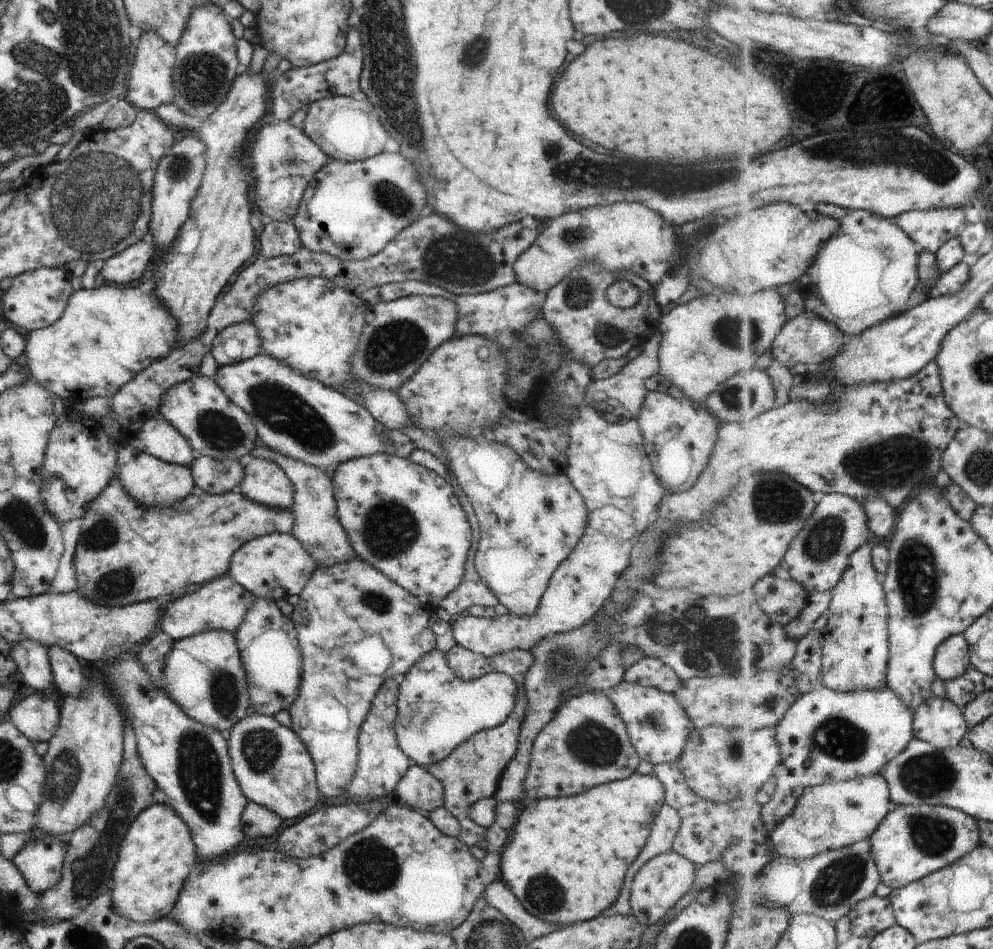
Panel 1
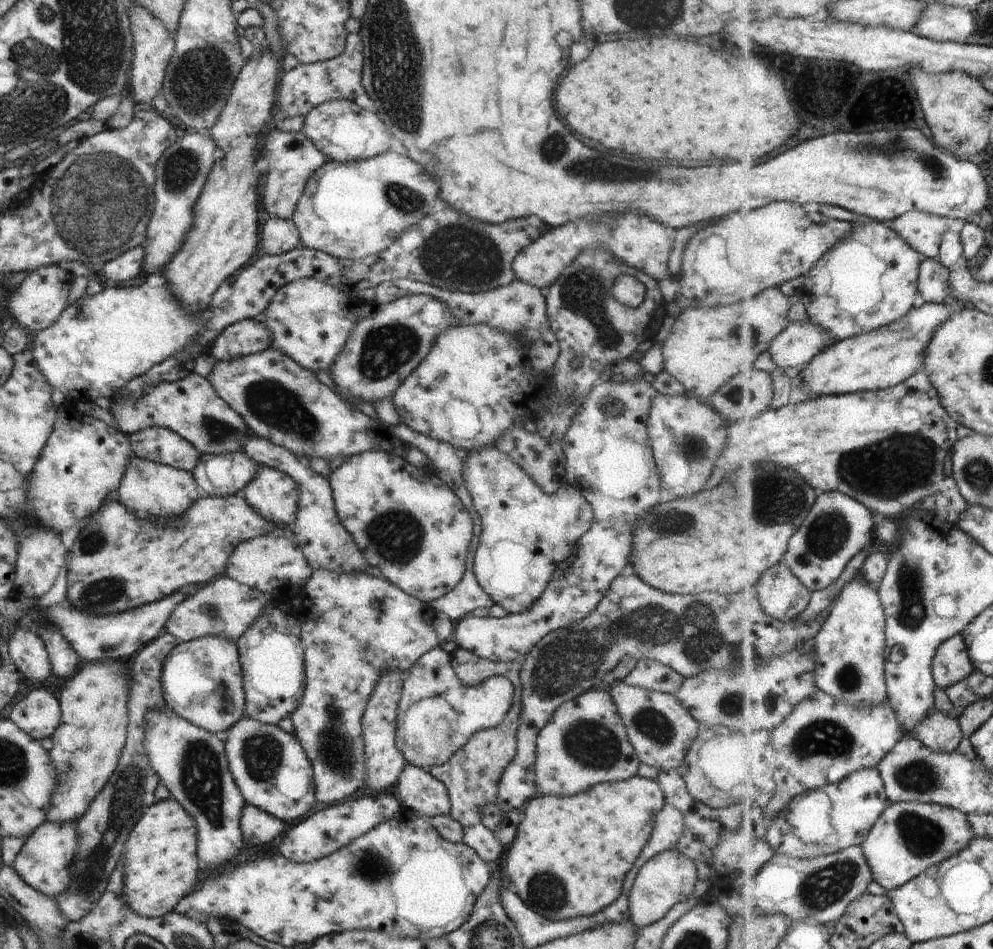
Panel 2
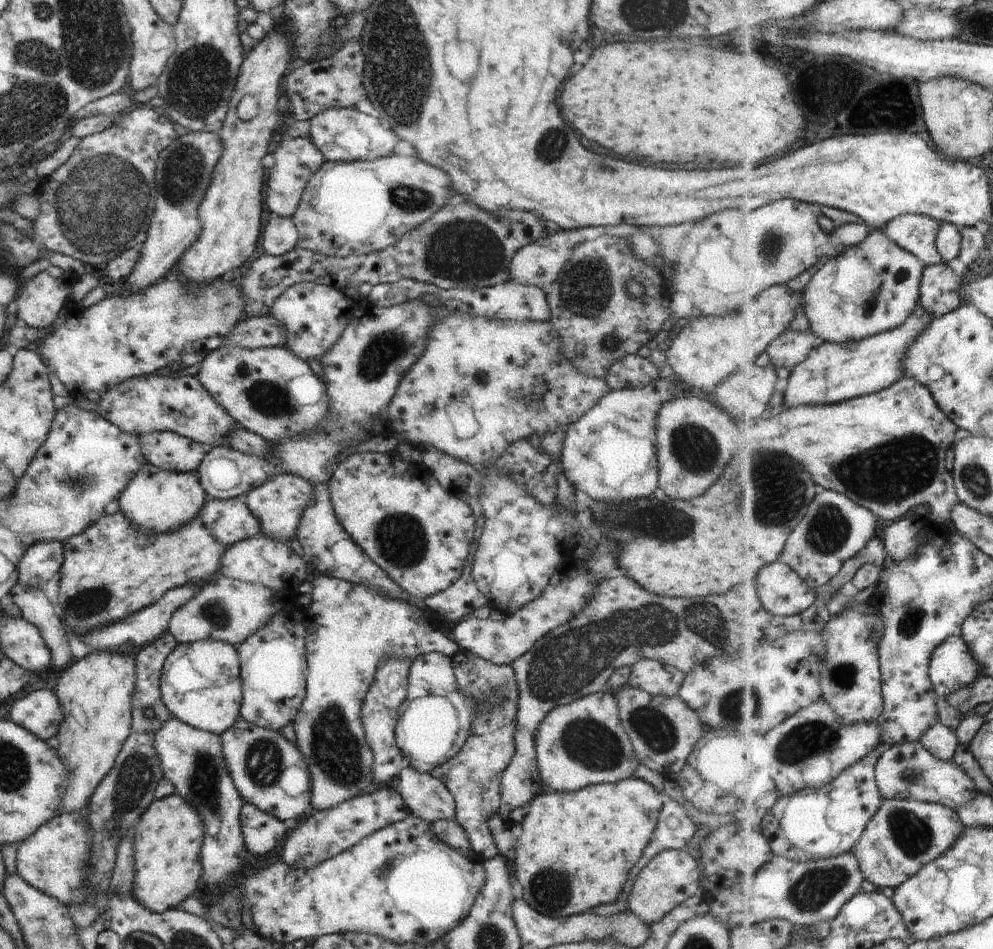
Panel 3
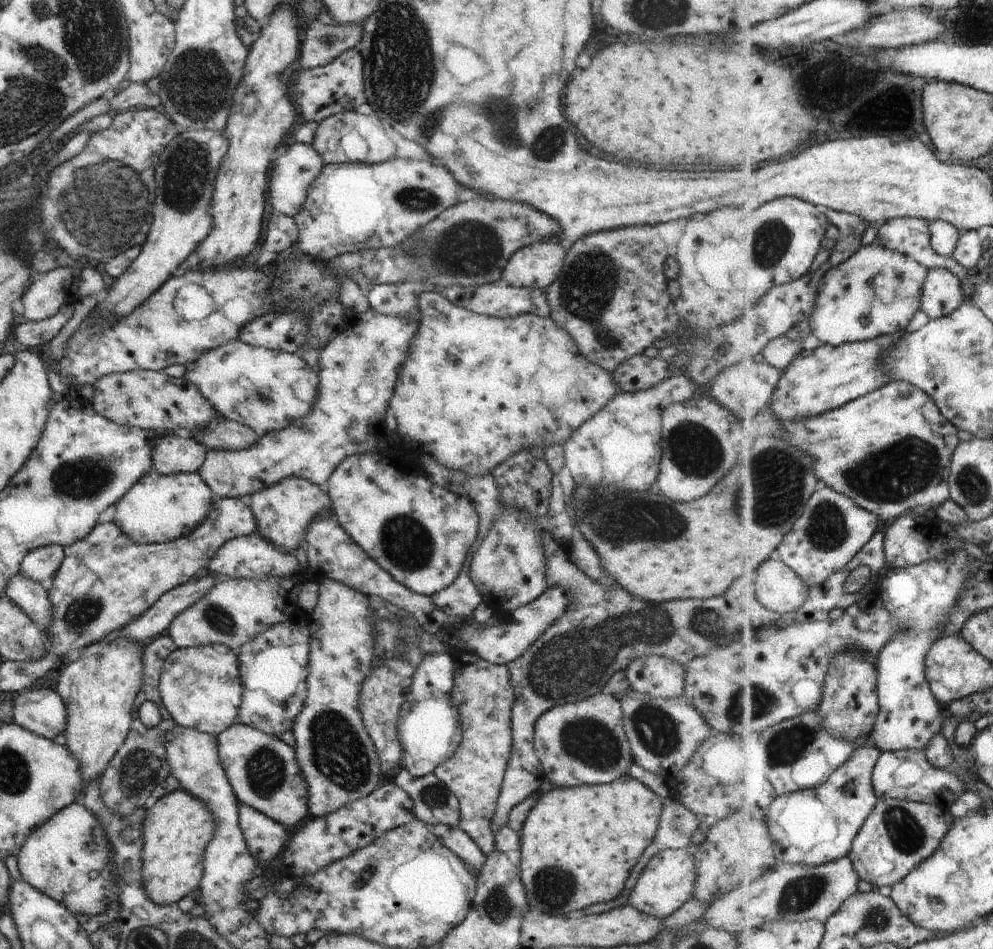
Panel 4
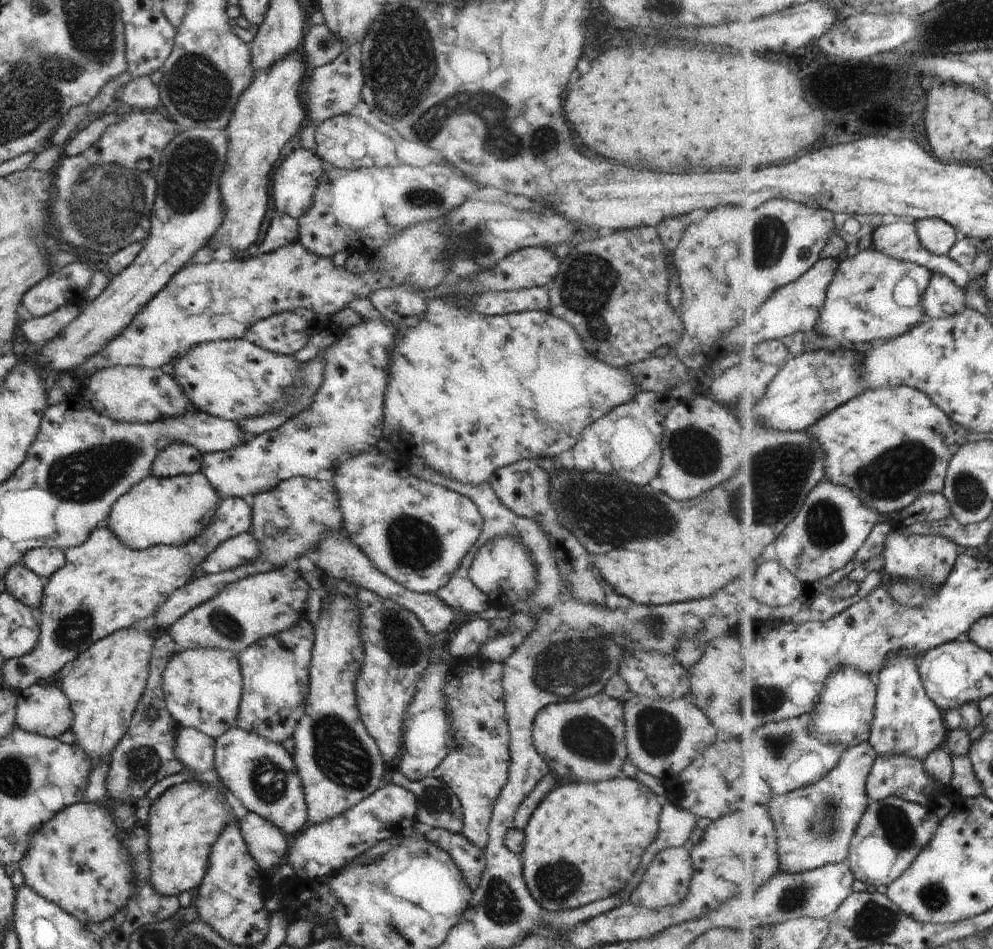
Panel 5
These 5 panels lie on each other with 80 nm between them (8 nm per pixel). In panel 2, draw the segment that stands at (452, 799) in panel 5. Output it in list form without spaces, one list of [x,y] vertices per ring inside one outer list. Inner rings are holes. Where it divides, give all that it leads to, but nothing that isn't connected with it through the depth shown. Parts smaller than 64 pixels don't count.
[[[407,763],[398,777],[396,790],[404,808],[421,817],[451,814],[446,787],[423,768]]]

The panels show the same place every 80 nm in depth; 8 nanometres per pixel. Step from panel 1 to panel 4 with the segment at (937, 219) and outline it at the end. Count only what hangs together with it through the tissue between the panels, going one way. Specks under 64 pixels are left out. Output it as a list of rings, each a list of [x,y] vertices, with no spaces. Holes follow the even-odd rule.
[[[900,217],[884,222],[879,227],[879,239],[893,251],[902,253],[908,258],[920,261],[923,265],[926,265],[929,269],[946,269],[951,270],[952,274],[960,277],[965,288],[965,293],[968,298],[971,299],[976,294],[976,285],[972,284],[968,280],[968,269],[962,266],[953,256],[938,254],[938,251],[934,248],[931,241],[931,224],[926,219],[919,219],[914,217]]]

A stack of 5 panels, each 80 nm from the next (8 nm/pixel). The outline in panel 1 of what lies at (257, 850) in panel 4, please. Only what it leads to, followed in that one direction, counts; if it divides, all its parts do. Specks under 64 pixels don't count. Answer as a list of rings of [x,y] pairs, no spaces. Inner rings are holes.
[[[248,803],[242,814],[242,828],[248,838],[272,836],[282,827],[282,819],[277,814],[256,803]]]

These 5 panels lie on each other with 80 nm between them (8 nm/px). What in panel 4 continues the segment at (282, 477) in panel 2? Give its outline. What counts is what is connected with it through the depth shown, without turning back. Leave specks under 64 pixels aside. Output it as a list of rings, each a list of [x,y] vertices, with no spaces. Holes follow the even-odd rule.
[[[290,477],[250,495],[249,507],[255,516],[256,533],[279,551],[295,554],[296,549],[304,544],[311,522],[325,511],[332,511],[334,515],[332,504],[325,487],[321,488],[300,477]]]

